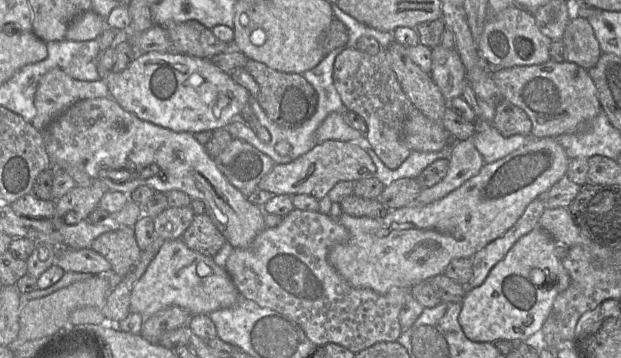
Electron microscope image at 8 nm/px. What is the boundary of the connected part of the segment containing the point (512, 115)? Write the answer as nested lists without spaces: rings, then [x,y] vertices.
[[[501,99],[495,108],[492,125],[505,137],[513,135],[531,135],[532,122],[519,107],[506,99]]]

